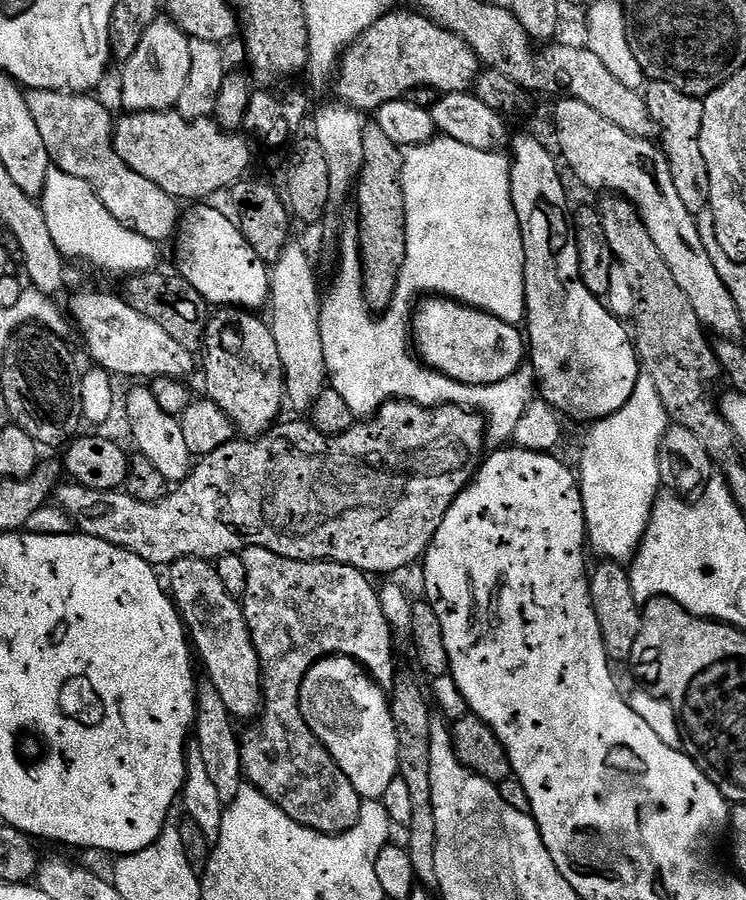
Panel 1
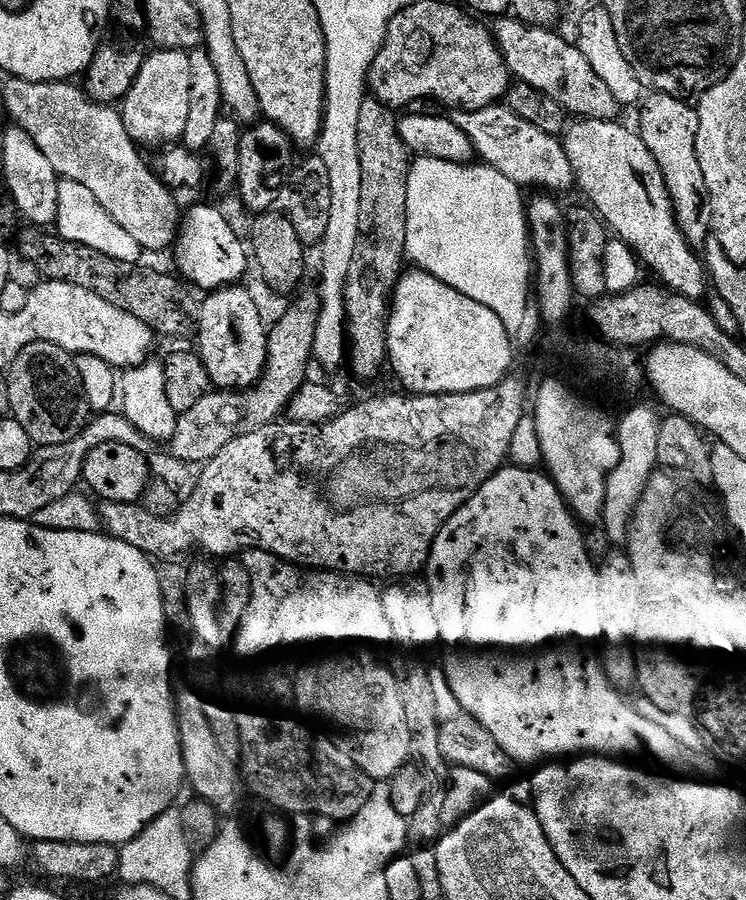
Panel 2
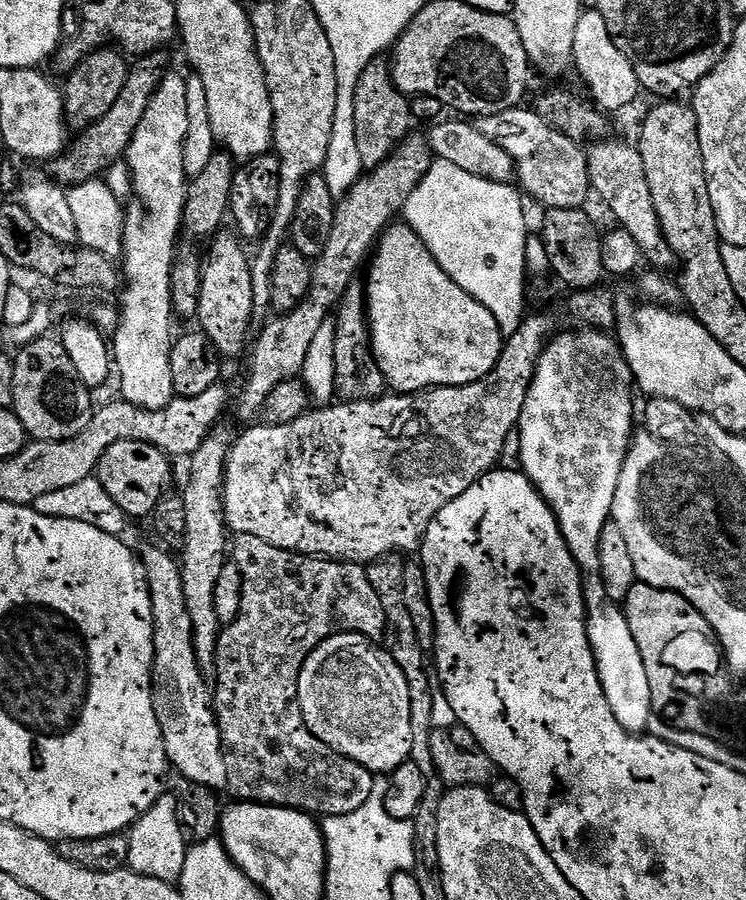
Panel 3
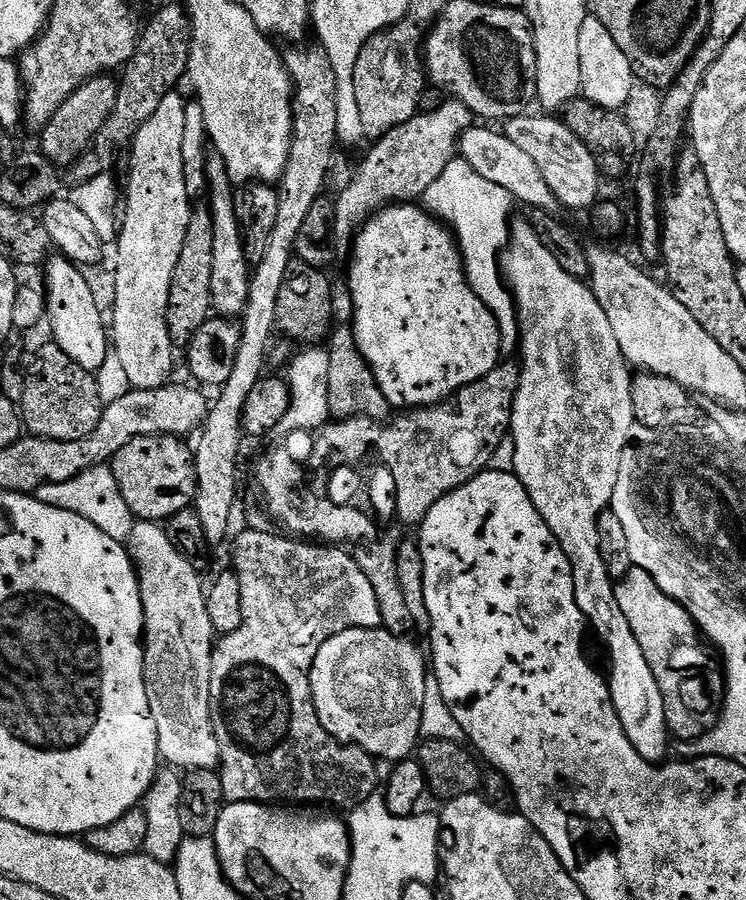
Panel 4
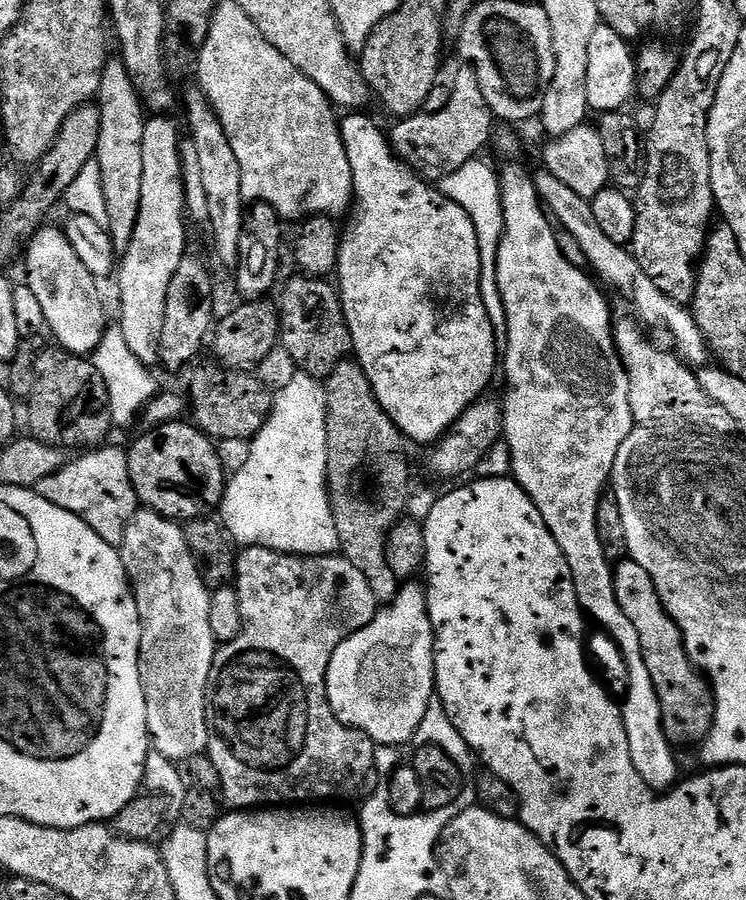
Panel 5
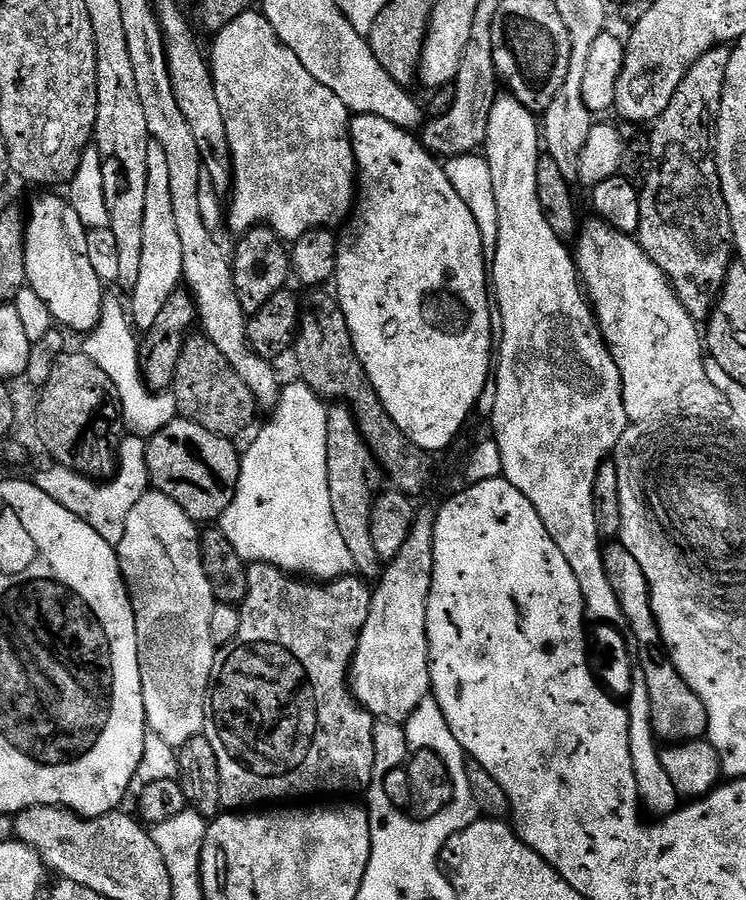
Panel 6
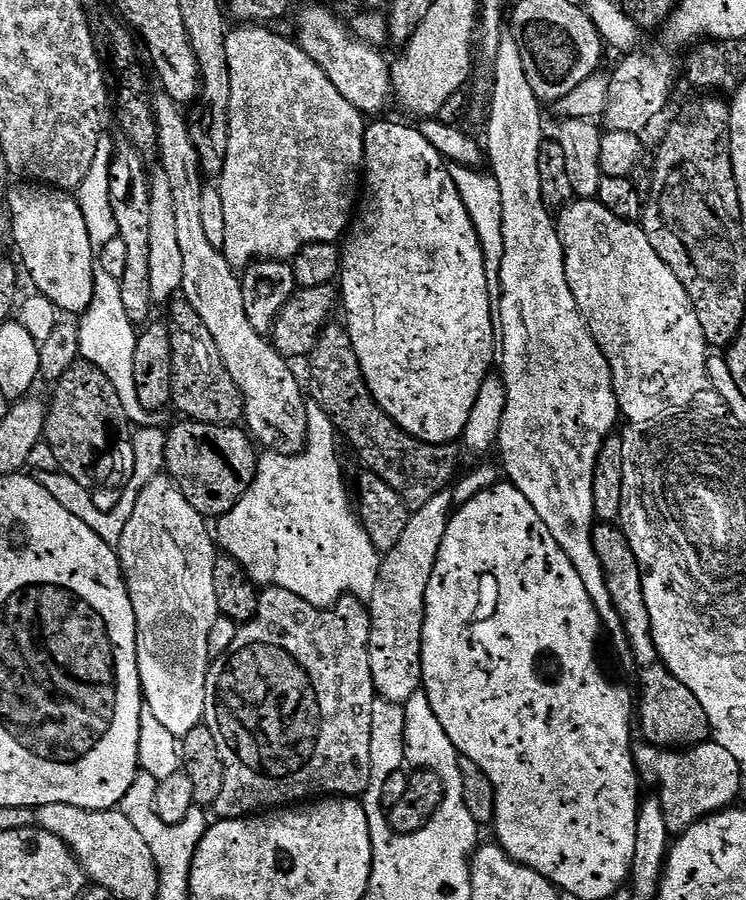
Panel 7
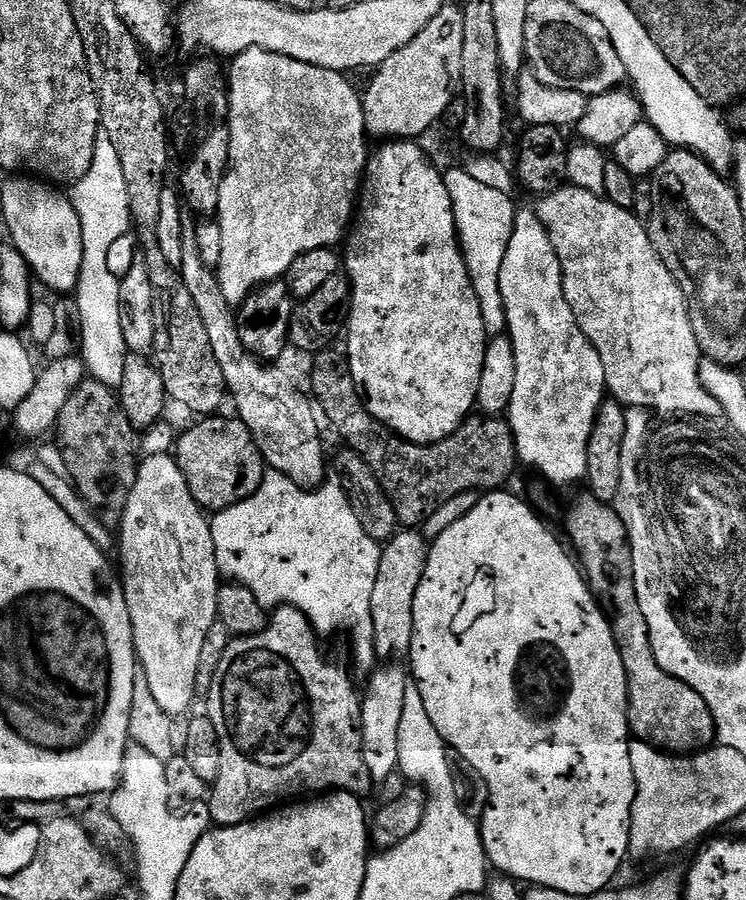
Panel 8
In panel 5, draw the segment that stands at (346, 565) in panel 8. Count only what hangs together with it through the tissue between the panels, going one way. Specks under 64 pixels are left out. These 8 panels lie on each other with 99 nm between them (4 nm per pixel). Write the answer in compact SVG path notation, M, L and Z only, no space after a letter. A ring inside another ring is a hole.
M301 371L295 375L285 382L281 392L275 393L266 426L262 426L260 433L247 445L248 461L233 476L231 473L218 516L229 537L245 548L263 546L295 556L331 556L340 552L340 543L328 494L326 390L315 376L307 376Z

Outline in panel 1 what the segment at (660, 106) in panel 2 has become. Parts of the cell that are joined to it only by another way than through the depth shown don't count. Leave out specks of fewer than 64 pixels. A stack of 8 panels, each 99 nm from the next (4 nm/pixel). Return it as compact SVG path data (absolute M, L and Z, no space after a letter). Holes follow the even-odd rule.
M651 81L643 89L642 95L646 106L650 110L650 118L658 126L659 147L662 149L664 157L668 159L670 166L670 178L674 178L674 186L678 186L678 194L682 198L682 203L686 205L686 210L693 214L699 214L710 205L710 170L706 170L706 158L702 158L702 146L700 145L700 135L702 134L702 114L704 113L704 101L701 97L682 94L678 86L670 86L670 82Z

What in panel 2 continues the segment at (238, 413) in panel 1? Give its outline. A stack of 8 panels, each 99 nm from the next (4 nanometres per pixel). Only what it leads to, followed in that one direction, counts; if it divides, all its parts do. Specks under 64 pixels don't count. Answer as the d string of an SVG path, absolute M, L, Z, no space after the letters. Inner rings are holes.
M225 286L209 291L196 313L195 331L200 332L198 355L208 371L209 381L220 390L251 388L260 380L268 357L268 333L256 300L244 286Z

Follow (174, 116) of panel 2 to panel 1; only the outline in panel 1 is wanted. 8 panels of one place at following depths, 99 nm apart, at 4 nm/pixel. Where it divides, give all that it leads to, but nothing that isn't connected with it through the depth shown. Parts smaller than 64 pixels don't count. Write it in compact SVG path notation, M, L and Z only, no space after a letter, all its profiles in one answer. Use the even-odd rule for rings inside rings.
M157 18L150 26L146 26L146 30L142 34L142 40L138 42L138 50L134 50L134 54L130 54L130 58L123 61L122 68L124 68L124 73L120 76L120 100L125 104L125 109L128 112L166 112L175 109L182 98L182 90L186 90L186 78L190 74L190 40L188 35L174 21L167 18Z

